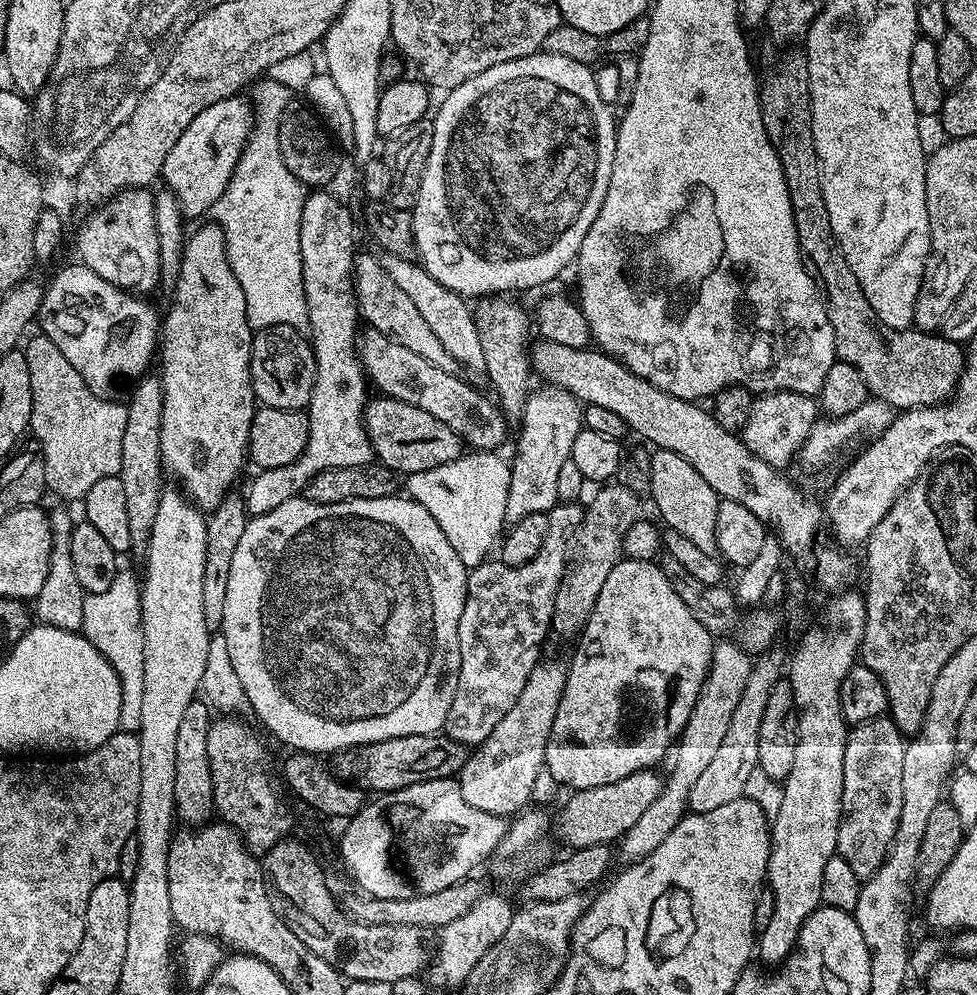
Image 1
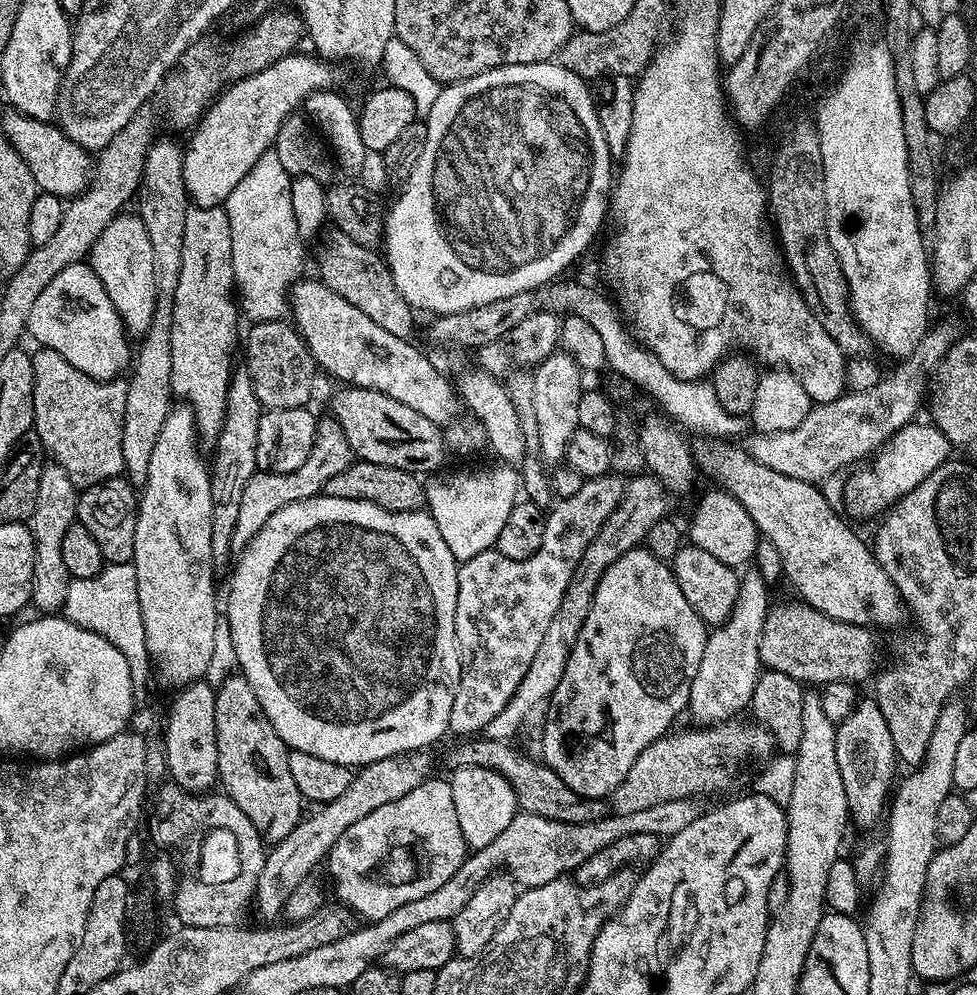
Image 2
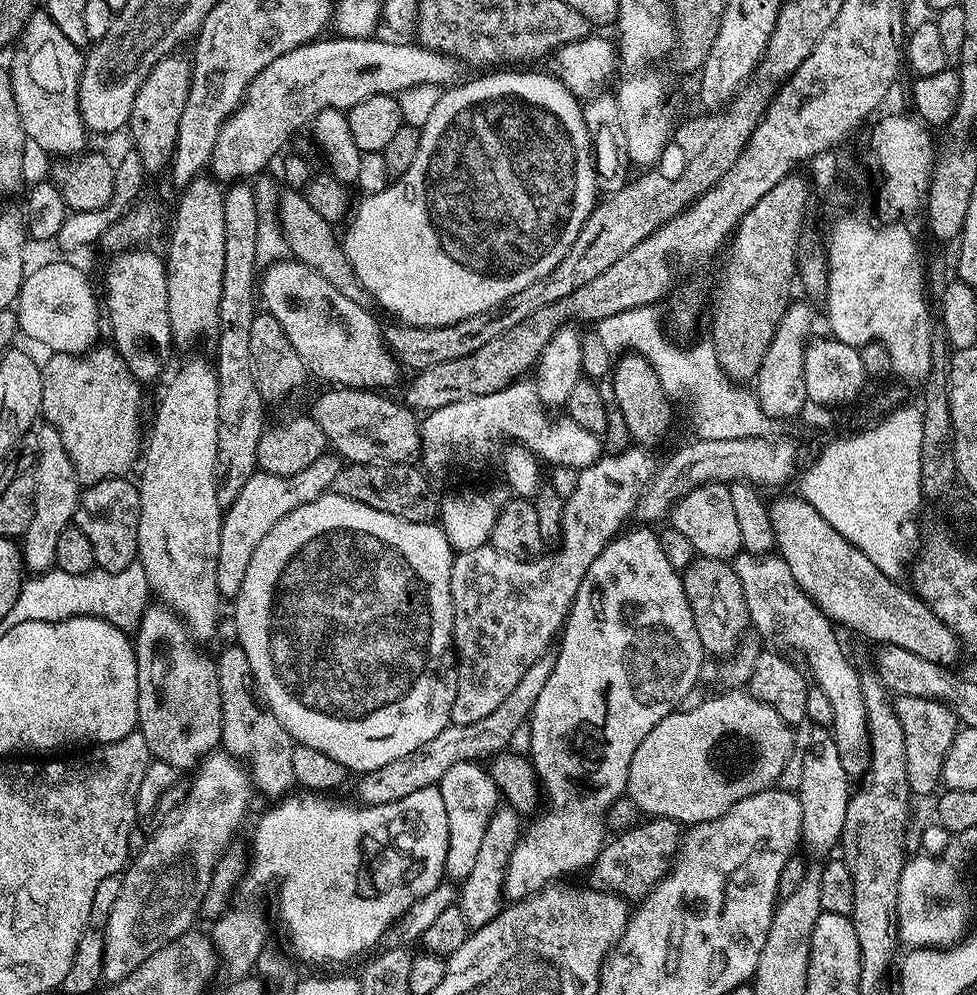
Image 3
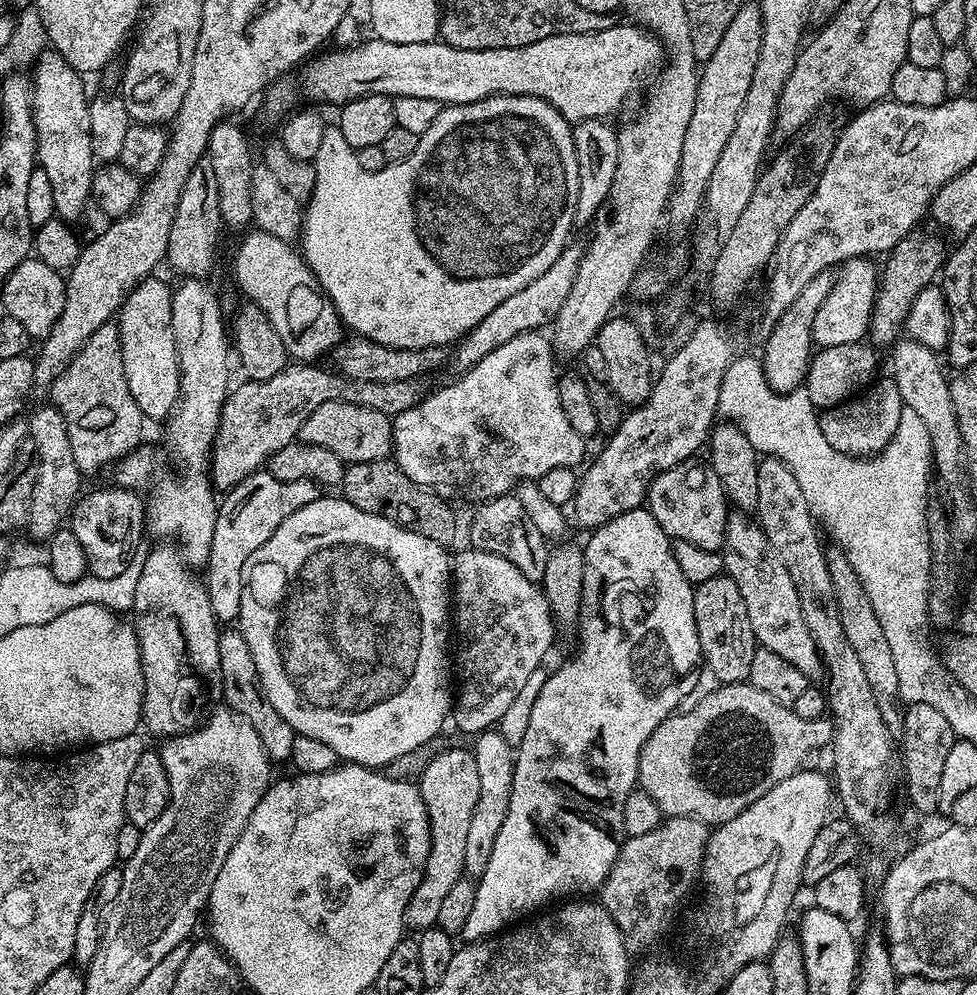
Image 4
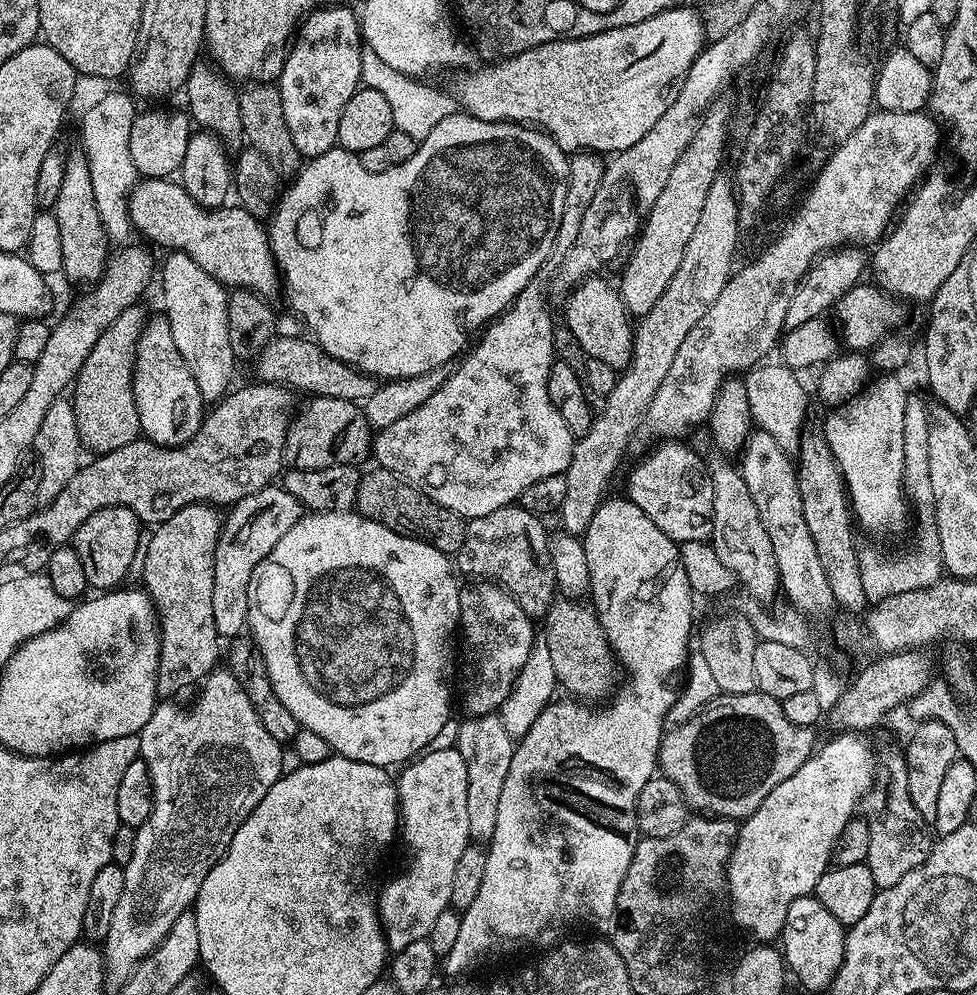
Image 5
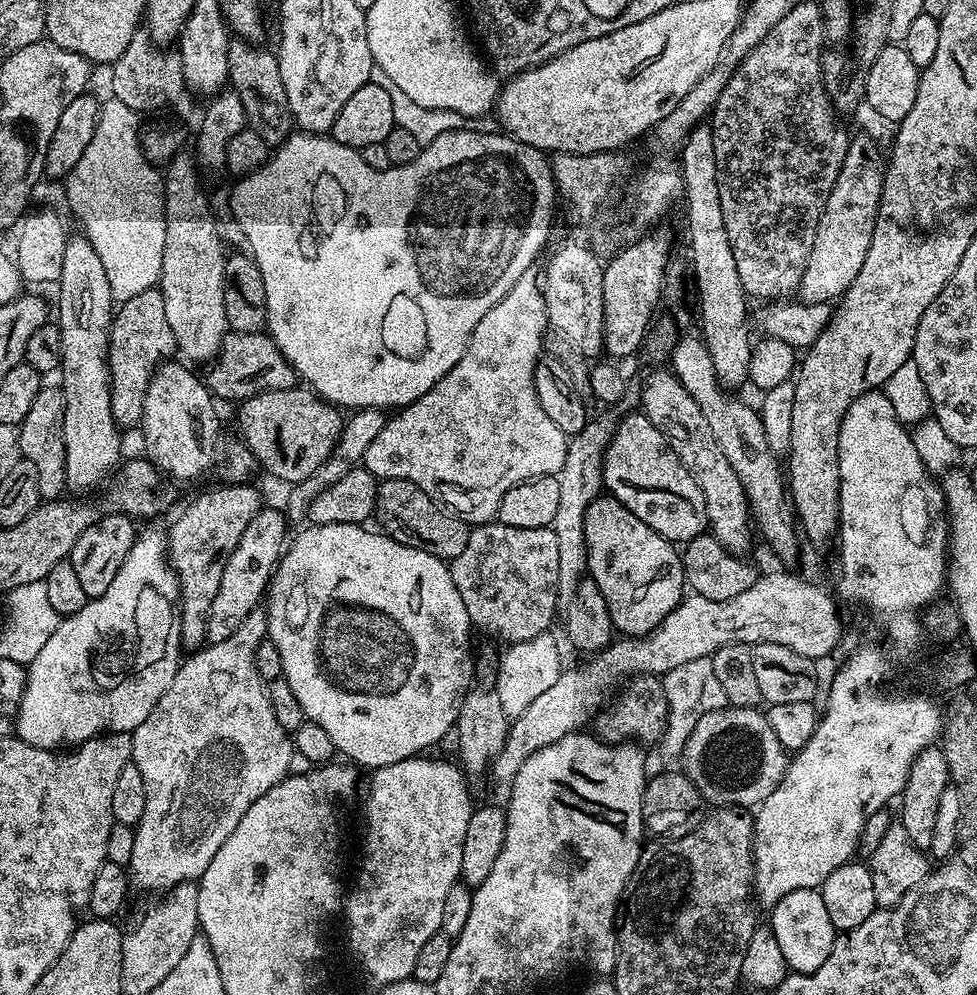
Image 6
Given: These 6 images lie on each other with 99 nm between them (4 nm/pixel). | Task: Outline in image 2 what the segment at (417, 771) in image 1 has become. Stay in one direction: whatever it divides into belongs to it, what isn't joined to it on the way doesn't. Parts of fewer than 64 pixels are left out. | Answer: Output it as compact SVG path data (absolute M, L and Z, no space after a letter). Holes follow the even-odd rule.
M478 734L457 744L460 745L448 752L449 769L485 768L502 774L514 790L517 805L525 812L566 823L594 823L610 812L607 799L592 800L589 796L578 795L574 790L570 790L570 786L566 786L566 782L562 782L562 778L558 778L558 774L554 774L554 770L547 764L532 759L527 751L520 749L519 752L514 746L515 743Z

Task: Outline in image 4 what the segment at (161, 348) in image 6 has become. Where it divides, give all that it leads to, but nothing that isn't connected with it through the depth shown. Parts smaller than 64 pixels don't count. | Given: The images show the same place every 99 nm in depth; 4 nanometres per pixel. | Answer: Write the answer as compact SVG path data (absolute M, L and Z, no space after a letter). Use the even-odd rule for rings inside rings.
M109 322L96 330L79 352L66 365L65 370L50 387L51 403L66 418L66 426L70 430L70 450L74 450L74 462L78 462L81 474L100 472L104 467L115 465L117 460L129 456L141 447L144 436L146 417L140 413L138 402L134 402L134 394L130 394L130 386L126 386L126 374L122 366L122 342L120 341L119 323Z

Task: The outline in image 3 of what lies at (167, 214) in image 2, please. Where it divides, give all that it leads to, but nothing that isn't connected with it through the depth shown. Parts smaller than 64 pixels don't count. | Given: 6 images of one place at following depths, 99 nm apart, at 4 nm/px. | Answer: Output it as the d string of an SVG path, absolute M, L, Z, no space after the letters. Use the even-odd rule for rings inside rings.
M179 55L162 58L154 66L154 70L146 74L146 82L142 82L134 98L134 106L130 110L130 118L126 125L127 131L132 131L131 143L134 149L141 156L147 171L152 174L159 168L164 170L169 167L178 138L182 110L190 94L192 64L187 59L184 61Z

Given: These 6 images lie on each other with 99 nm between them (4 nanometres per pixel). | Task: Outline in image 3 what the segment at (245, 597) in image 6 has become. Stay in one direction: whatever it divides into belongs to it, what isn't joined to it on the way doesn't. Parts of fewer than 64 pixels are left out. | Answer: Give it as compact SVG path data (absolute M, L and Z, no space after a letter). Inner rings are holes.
M325 454L320 456L306 470L298 470L298 474L275 476L269 472L257 470L242 486L238 498L229 508L223 509L218 538L218 590L221 597L234 598L242 590L242 582L246 578L246 570L250 566L250 558L254 558L254 550L258 550L262 538L290 514L290 510L298 510L298 506L306 506L306 502L314 502L331 489L334 478L338 478L342 460L339 455Z

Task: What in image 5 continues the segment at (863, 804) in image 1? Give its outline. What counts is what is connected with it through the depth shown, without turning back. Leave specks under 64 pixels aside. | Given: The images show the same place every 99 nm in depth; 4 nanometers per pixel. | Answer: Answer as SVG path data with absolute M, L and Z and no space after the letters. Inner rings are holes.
M713 454L706 460L706 475L712 485L712 535L710 543L714 554L733 572L739 587L744 587L752 596L777 595L780 588L778 566L766 535L766 526L758 518L758 506L750 498L750 489L742 478L739 467L732 465L723 455Z

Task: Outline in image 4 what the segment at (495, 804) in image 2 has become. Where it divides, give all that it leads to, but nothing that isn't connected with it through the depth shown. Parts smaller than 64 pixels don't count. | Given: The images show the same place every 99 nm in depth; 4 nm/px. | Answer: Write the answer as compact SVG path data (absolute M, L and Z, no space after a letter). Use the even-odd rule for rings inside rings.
M467 747L448 748L438 753L425 766L418 787L430 818L432 845L422 882L418 882L418 890L414 890L406 906L404 923L409 929L423 930L436 924L446 894L450 894L450 889L465 875L466 834L470 834L470 818L478 806L478 768L474 766L471 751Z

